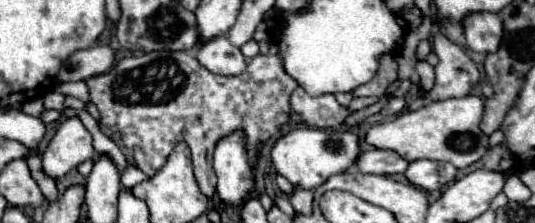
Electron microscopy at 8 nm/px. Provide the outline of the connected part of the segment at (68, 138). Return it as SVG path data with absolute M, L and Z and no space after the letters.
M72 116L60 124L58 132L50 140L48 152L42 156L42 166L50 178L62 178L68 170L92 158L92 136L84 128L82 120L78 116Z

